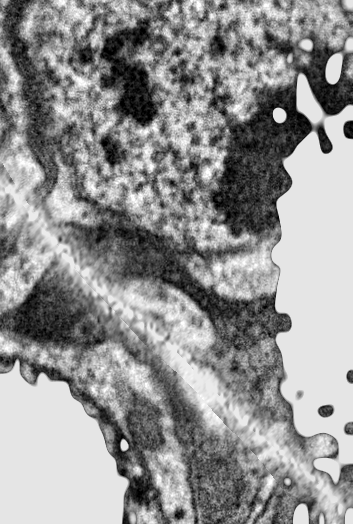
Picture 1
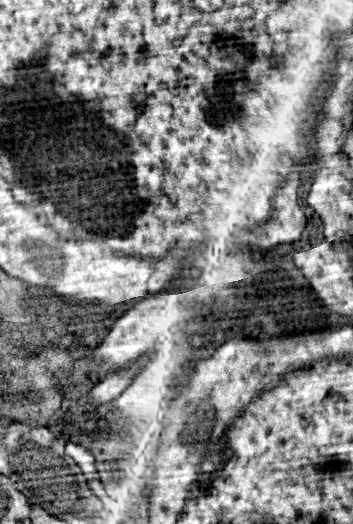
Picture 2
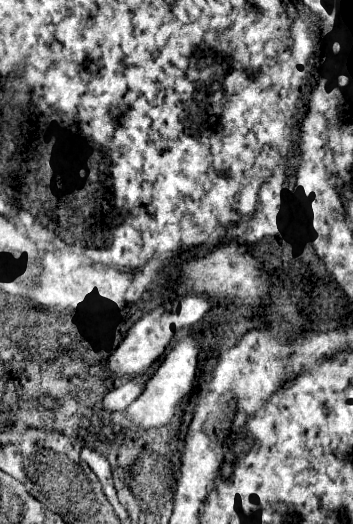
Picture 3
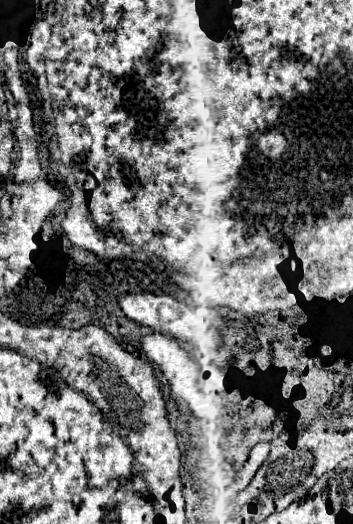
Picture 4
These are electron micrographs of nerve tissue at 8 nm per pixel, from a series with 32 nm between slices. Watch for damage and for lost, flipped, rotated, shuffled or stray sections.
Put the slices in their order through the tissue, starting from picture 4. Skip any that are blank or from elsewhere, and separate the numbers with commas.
4, 1, 2, 3

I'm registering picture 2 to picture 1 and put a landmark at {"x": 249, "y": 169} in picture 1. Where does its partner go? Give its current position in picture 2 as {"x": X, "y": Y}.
{"x": 111, "y": 175}

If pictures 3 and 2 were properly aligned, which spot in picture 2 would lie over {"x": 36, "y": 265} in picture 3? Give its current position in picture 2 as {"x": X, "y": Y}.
{"x": 58, "y": 254}

